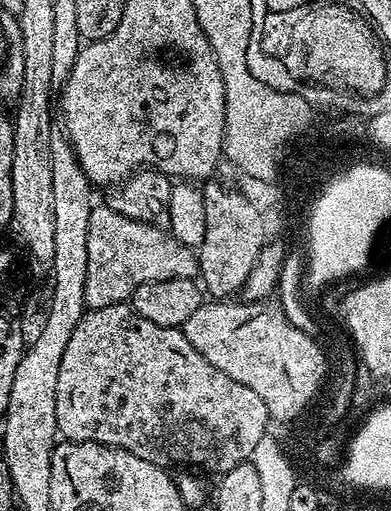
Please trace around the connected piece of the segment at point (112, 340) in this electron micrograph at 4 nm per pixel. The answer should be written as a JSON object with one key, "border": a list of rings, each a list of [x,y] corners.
{"border":[[[121,303],[101,309],[88,309],[78,323],[78,327],[74,327],[74,335],[70,335],[70,343],[66,343],[66,351],[58,367],[56,388],[56,428],[64,441],[89,441],[99,445],[109,445],[115,449],[130,451],[138,455],[138,459],[146,459],[161,467],[172,467],[172,464],[184,465],[180,467],[191,467],[205,474],[223,475],[229,473],[234,467],[251,462],[254,447],[258,447],[258,439],[262,439],[269,432],[268,425],[270,426],[270,418],[266,411],[266,403],[258,399],[258,391],[250,391],[246,383],[238,383],[238,379],[230,379],[226,371],[214,367],[214,363],[205,359],[180,329],[158,327],[158,323],[150,323],[150,319],[142,319],[142,315],[138,315],[131,304]]]}

